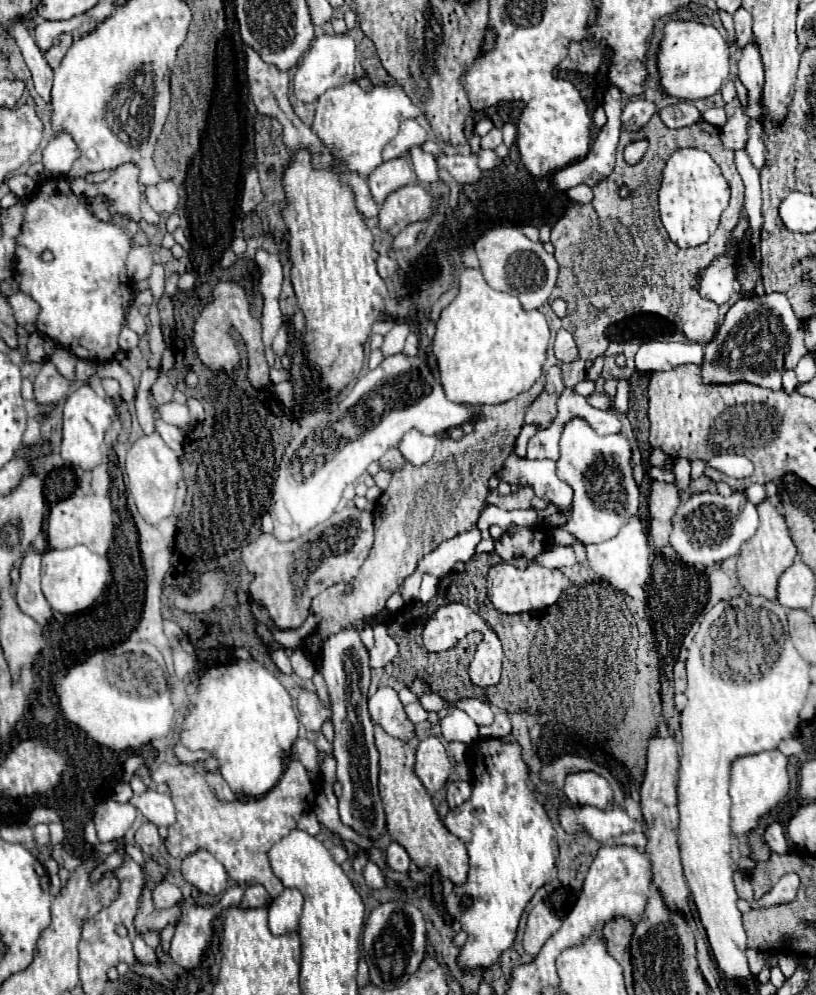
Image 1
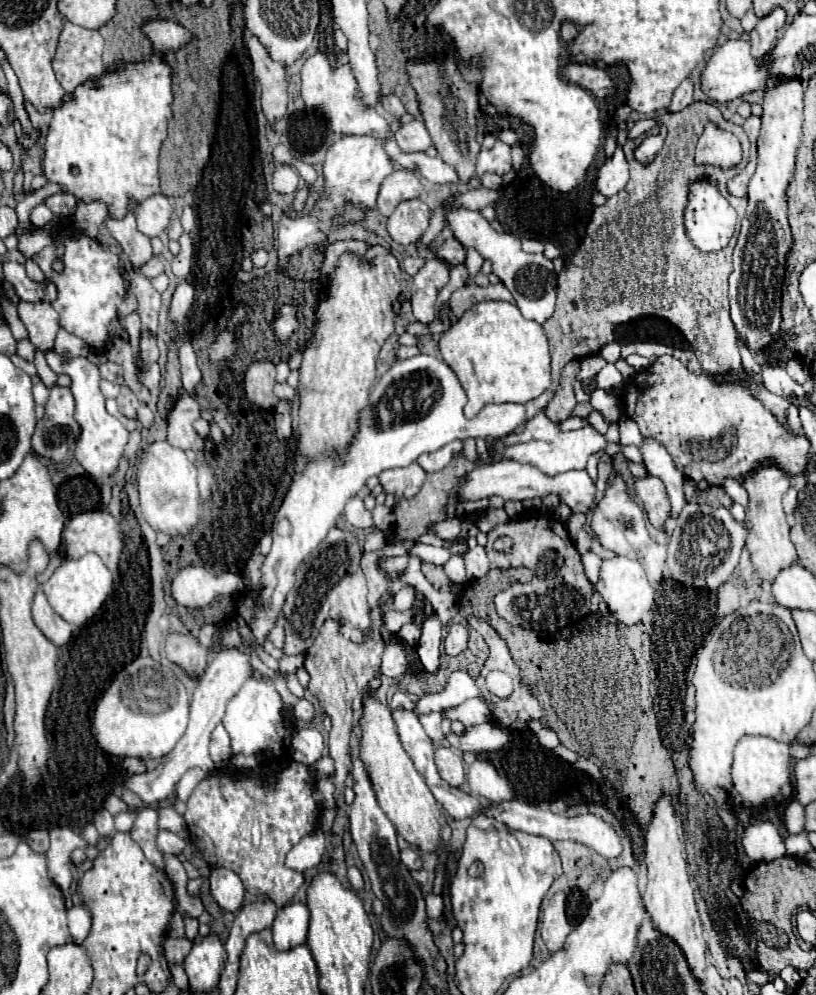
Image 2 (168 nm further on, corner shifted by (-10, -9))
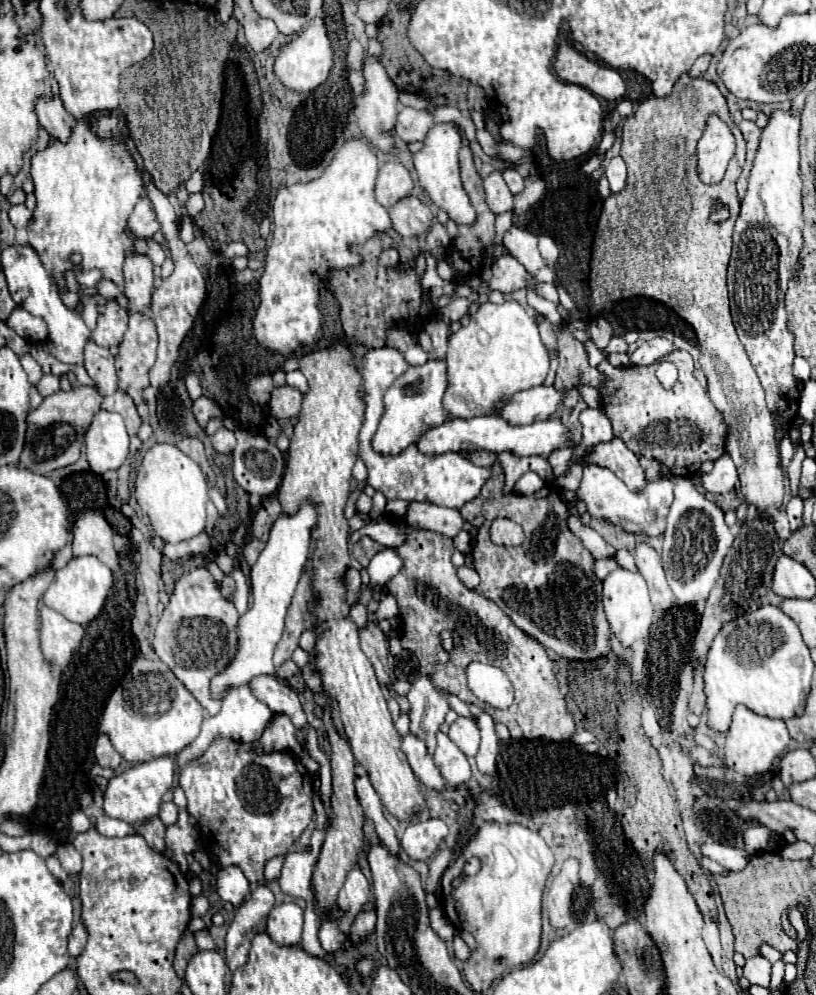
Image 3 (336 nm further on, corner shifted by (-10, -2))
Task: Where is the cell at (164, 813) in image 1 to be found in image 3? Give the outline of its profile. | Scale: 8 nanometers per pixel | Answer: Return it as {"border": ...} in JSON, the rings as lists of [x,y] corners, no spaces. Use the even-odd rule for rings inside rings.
{"border":[[[163,802],[163,804],[159,806],[159,814],[157,814],[157,816],[161,818],[161,822],[163,822],[165,826],[171,826],[171,824],[177,822],[177,806],[175,806],[173,802]]]}

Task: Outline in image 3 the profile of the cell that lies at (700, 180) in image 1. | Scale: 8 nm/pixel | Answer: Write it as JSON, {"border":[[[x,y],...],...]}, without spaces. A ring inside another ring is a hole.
{"border":[[[713,200],[709,220],[711,220],[711,222],[715,222],[715,224],[721,224],[721,222],[725,222],[727,218],[729,218],[729,208],[727,208],[721,200]]]}

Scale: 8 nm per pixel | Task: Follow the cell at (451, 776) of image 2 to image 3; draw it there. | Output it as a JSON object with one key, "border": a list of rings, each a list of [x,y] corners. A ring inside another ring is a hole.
{"border":[[[443,732],[437,734],[437,748],[435,748],[433,760],[435,760],[437,768],[441,770],[443,778],[447,780],[447,786],[451,786],[451,788],[465,784],[471,778],[471,768],[469,768],[467,756]]]}

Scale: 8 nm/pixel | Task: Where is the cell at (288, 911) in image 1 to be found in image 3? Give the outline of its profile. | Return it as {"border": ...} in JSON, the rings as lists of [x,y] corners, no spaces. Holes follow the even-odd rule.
{"border":[[[285,902],[269,912],[267,934],[279,946],[295,946],[301,942],[303,908],[297,902]]]}

